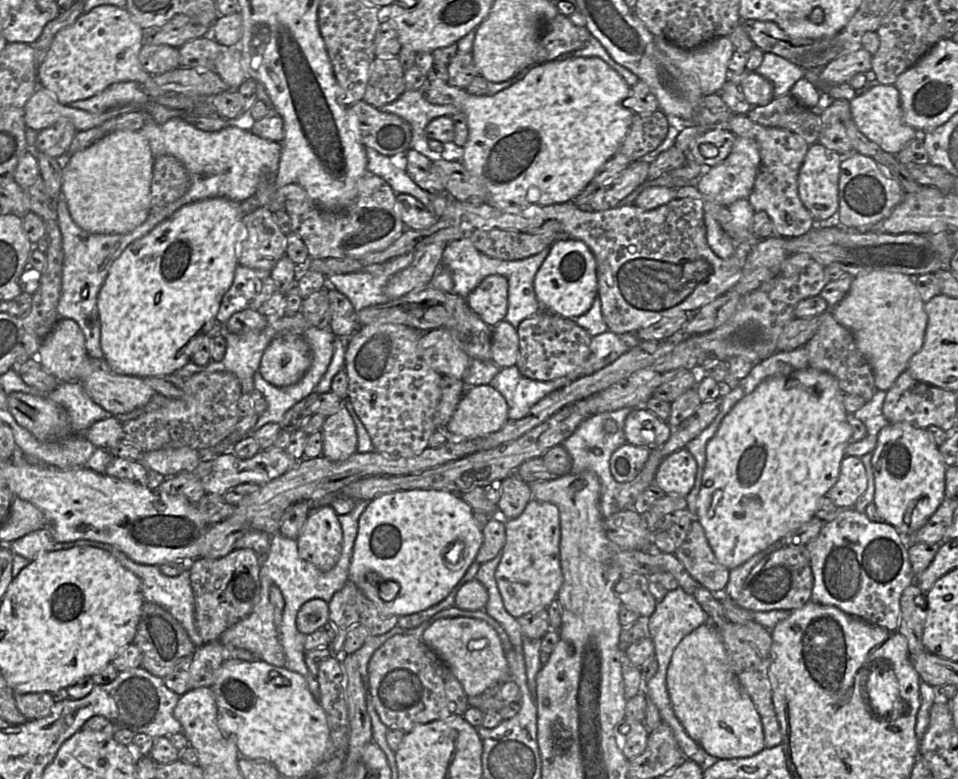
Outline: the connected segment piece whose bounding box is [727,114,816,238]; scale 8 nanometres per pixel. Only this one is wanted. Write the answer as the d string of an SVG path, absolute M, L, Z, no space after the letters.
M732 114L727 128L736 137L753 139L759 148L760 165L748 197L755 212L766 212L775 226L776 235L780 237L798 237L812 229L816 222L798 194L798 173L810 145L798 134L782 128L759 125L747 115Z

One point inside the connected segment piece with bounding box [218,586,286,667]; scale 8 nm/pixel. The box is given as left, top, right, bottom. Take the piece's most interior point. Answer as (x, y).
(257, 633)

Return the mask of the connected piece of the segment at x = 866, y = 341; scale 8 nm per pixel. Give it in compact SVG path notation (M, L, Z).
M876 270L855 276L846 296L828 310L839 324L852 333L858 350L873 371L874 382L878 390L888 391L899 375L907 369L910 359L923 347L928 316L915 279L908 275Z

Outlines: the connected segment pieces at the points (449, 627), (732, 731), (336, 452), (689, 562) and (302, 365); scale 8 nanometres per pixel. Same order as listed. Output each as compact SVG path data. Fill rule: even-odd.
M471 617L437 619L423 632L422 641L449 667L465 694L482 694L498 682L508 679L508 662L498 633L485 621Z
M705 623L676 646L666 675L675 716L687 734L718 759L751 757L765 748L761 718L727 655L718 628Z
M344 405L336 413L325 418L321 431L322 456L338 462L348 459L356 452L356 426Z
M697 519L692 520L686 539L674 555L701 586L711 592L725 589L730 570L716 559Z
M281 333L265 349L259 373L276 387L286 387L298 382L311 365L310 349L299 335Z

